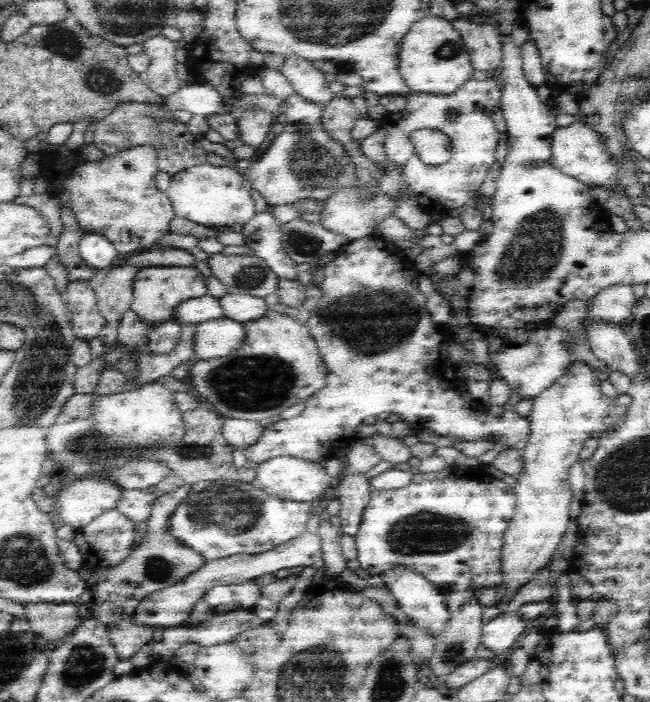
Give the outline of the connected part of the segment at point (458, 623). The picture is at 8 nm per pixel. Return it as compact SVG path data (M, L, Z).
M476 598L468 600L452 612L450 632L440 636L430 658L431 671L441 679L474 656L476 644L481 642L482 606Z

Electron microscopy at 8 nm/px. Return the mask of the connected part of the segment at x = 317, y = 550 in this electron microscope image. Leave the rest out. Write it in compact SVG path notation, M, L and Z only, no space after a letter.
M308 531L302 536L289 540L287 543L281 544L279 547L272 547L268 552L257 554L238 553L233 556L226 556L220 559L208 559L206 564L196 570L194 574L188 576L180 584L162 588L152 594L152 598L144 598L138 606L136 612L132 614L132 620L138 626L178 626L180 620L184 620L184 616L188 616L192 605L202 598L202 595L217 584L237 584L254 581L264 574L274 574L282 568L294 568L294 566L302 566L302 568L310 568L312 572L324 572L323 580L331 578L325 574L326 563L322 557L321 546L319 543L319 535L314 535Z

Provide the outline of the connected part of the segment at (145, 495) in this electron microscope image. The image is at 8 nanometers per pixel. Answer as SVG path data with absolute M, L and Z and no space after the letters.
M126 489L115 508L136 526L146 524L149 521L156 497L156 493L148 493L146 490Z

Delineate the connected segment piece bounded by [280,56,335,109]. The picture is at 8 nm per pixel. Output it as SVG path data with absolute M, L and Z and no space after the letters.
M290 56L286 58L280 72L295 94L322 109L335 96L328 88L324 74L315 69L309 60Z

